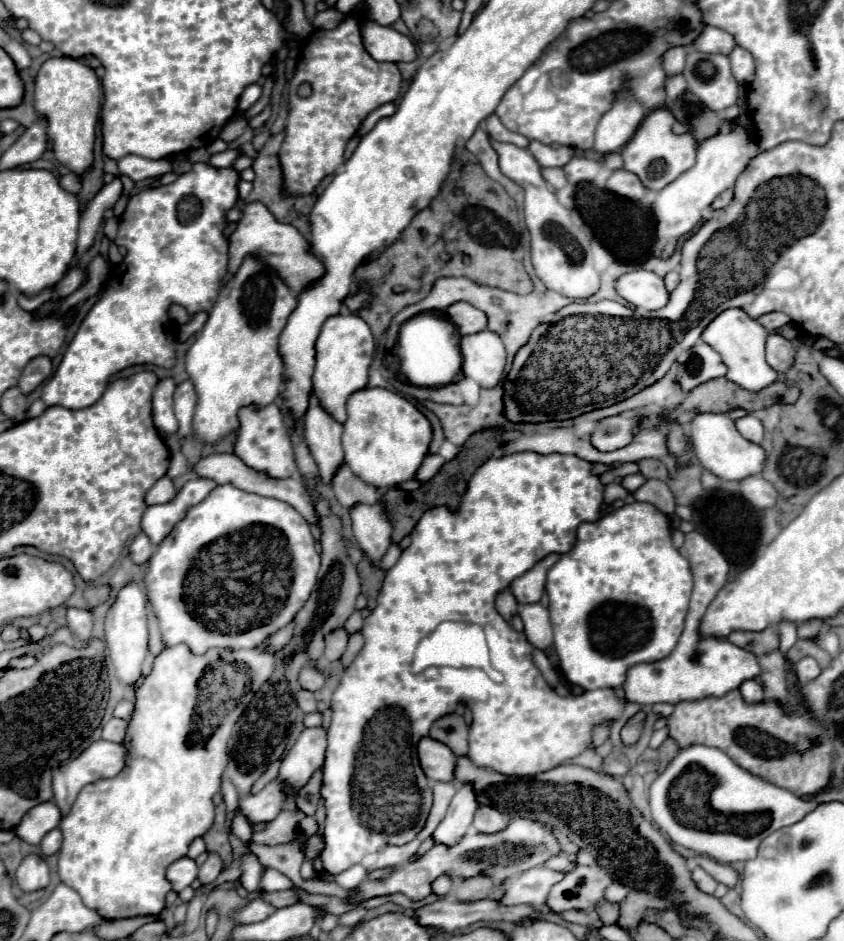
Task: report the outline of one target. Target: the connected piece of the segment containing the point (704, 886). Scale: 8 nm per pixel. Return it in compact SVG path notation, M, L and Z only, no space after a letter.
M692 867L692 879L700 887L700 891L704 891L708 895L712 895L716 891L716 887L718 887L718 883L704 869L700 869L700 867Z

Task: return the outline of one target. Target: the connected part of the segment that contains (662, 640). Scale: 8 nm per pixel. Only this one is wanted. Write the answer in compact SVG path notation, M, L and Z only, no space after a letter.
M634 501L606 513L594 523L578 527L576 545L560 555L558 563L548 571L546 593L550 599L554 649L566 679L582 689L616 689L624 683L628 667L660 661L674 651L688 613L692 573L688 561L672 545L668 517L650 503Z

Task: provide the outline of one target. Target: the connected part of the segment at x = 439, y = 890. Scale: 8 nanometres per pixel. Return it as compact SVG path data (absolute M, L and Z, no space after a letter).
M436 879L436 883L432 883L432 893L438 897L444 897L452 889L452 885L454 885L454 879Z

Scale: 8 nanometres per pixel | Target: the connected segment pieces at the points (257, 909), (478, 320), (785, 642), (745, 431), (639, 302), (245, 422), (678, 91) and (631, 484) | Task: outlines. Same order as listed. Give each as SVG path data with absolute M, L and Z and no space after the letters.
M256 897L256 899L252 899L242 911L236 913L236 919L238 919L240 923L258 923L258 921L268 919L274 911L276 911L276 907L274 907L272 903L264 901L262 897Z
M464 301L454 303L444 313L458 327L460 335L470 335L486 329L486 315L476 307L472 307L470 303L464 303Z
M778 623L776 629L780 635L780 651L786 653L796 641L796 625L794 623Z
M746 415L742 419L736 419L736 429L740 431L740 435L744 435L744 439L748 439L752 443L760 443L762 441L764 427L762 427L760 419L756 419L754 415Z
M636 269L620 275L614 287L616 293L636 309L656 311L668 303L668 291L664 287L664 279L646 269Z
M254 403L242 407L238 411L238 421L240 427L234 441L234 455L238 459L244 459L248 467L256 467L256 471L264 471L264 475L272 475L272 479L290 479L296 475L292 441L284 423L284 415L280 415L280 407L276 403L270 403L268 407L256 407Z
M682 73L680 75L672 75L672 79L666 79L664 87L666 87L668 99L674 101L674 99L678 99L686 91L686 79L684 79Z
M636 473L636 475L626 475L626 477L622 479L622 487L628 489L630 493L634 493L640 485L644 485L644 481L646 481L646 477L642 477L640 473Z

